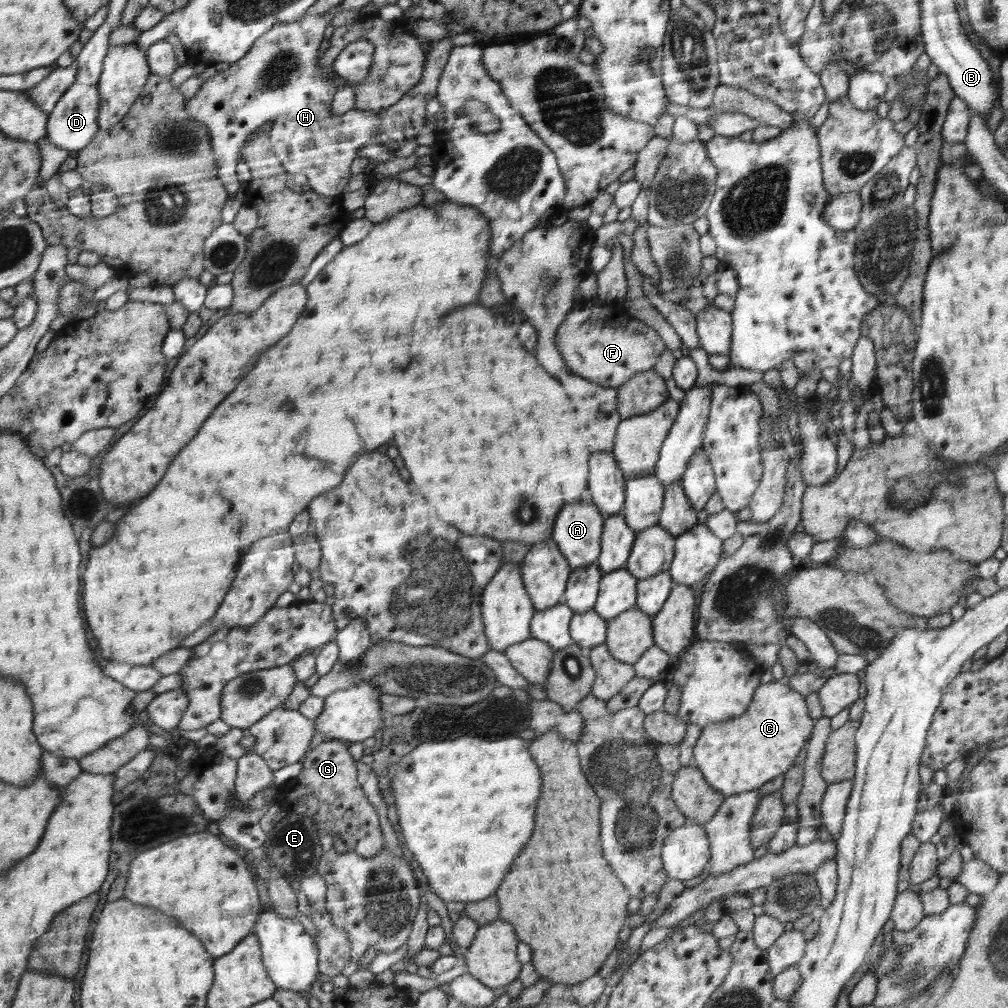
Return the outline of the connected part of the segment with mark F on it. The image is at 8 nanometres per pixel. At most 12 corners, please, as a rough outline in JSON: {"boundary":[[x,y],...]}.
{"boundary":[[604,306],[568,313],[568,372],[614,389],[653,369],[658,332]]}

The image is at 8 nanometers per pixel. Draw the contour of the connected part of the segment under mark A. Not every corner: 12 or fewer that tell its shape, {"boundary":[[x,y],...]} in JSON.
{"boundary":[[592,504],[563,507],[558,543],[572,570],[599,558],[604,518]]}

